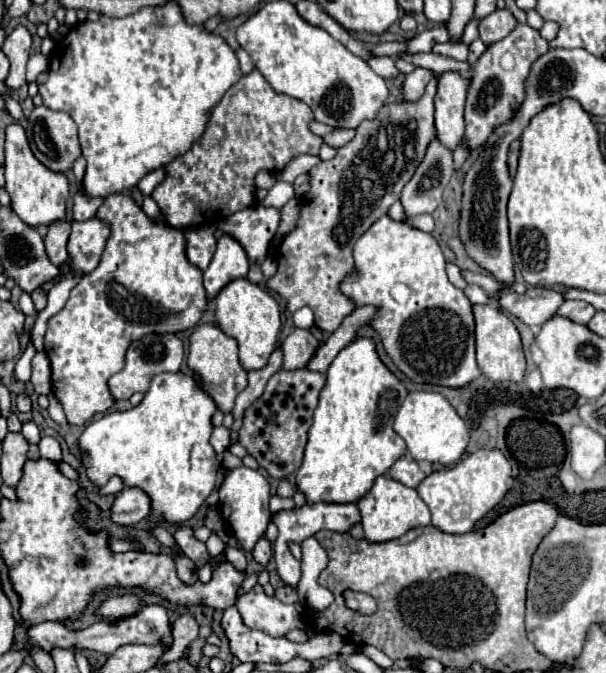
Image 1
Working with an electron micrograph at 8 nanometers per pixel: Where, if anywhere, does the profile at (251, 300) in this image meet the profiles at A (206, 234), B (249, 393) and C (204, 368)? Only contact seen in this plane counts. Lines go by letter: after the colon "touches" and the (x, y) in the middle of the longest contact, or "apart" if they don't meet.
A: apart
B: touches (266, 362)
C: touches (235, 342)

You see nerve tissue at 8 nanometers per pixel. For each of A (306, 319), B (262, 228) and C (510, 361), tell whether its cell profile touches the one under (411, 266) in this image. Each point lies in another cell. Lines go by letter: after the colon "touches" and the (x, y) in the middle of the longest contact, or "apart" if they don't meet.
A: apart
B: apart
C: touches (475, 337)

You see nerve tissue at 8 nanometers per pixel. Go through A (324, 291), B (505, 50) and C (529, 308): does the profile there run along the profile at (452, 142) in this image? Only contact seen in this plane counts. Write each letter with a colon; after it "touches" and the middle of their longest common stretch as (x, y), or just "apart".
A: touches (433, 106)
B: touches (463, 113)
C: apart

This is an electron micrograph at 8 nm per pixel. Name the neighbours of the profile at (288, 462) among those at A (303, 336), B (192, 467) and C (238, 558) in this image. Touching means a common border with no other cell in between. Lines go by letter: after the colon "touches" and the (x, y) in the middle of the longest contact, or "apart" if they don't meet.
A: touches (293, 369)
B: apart
C: apart

